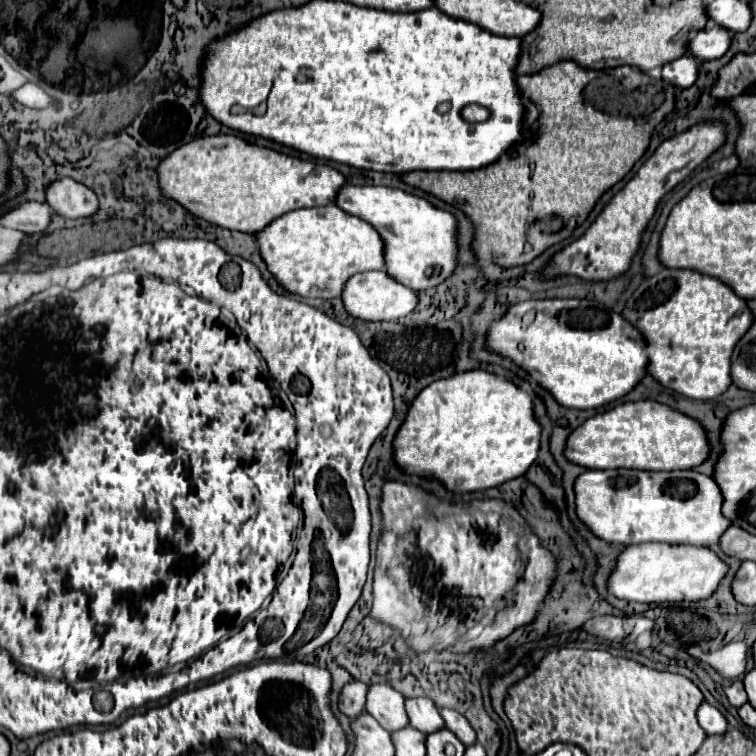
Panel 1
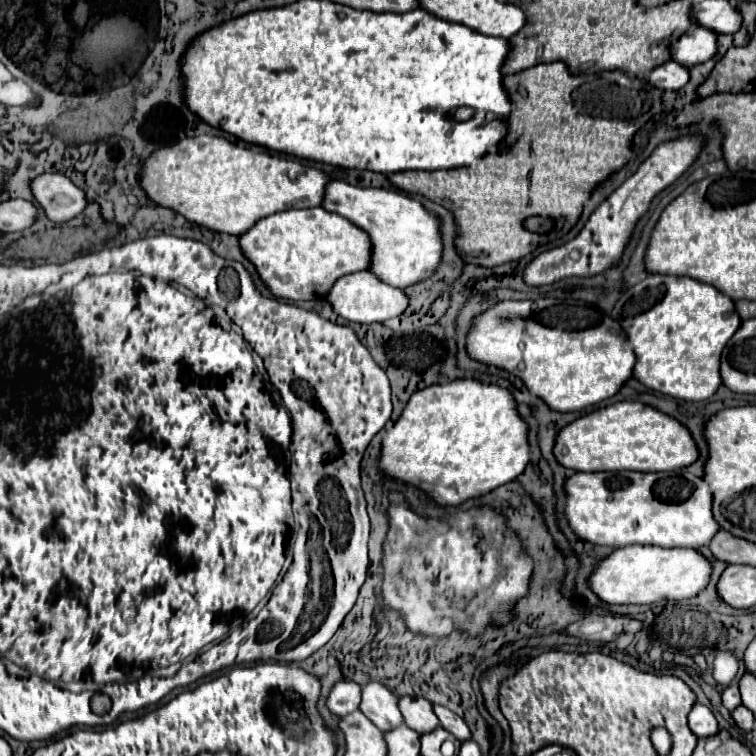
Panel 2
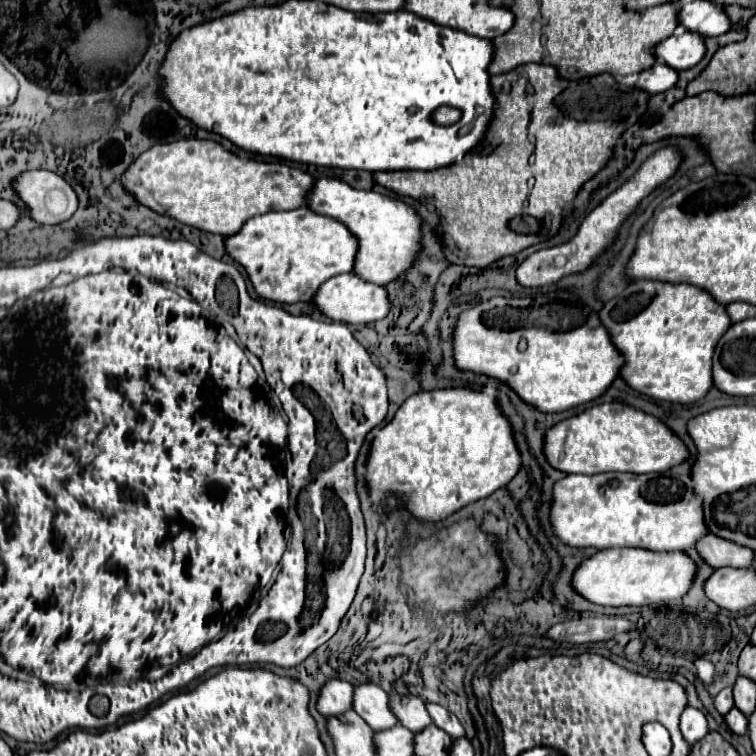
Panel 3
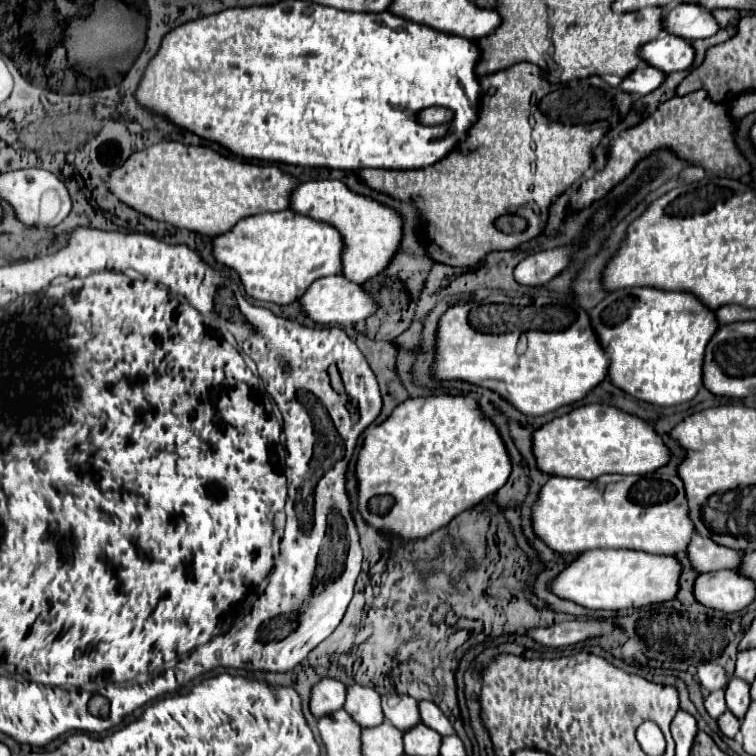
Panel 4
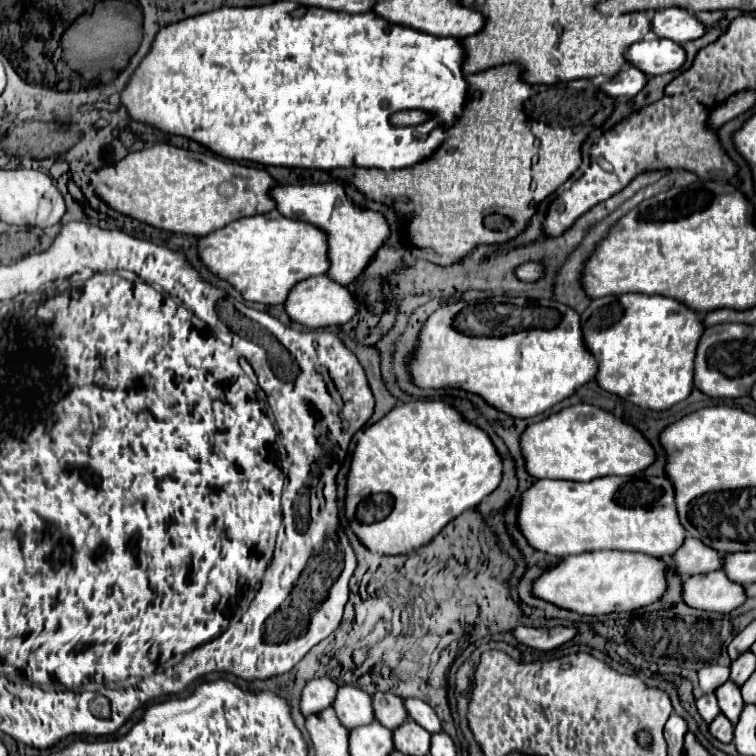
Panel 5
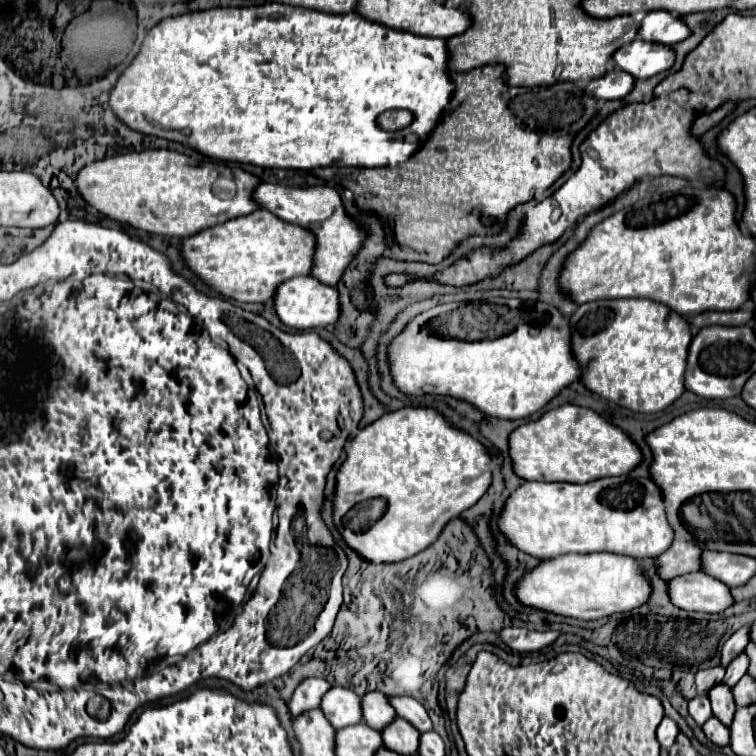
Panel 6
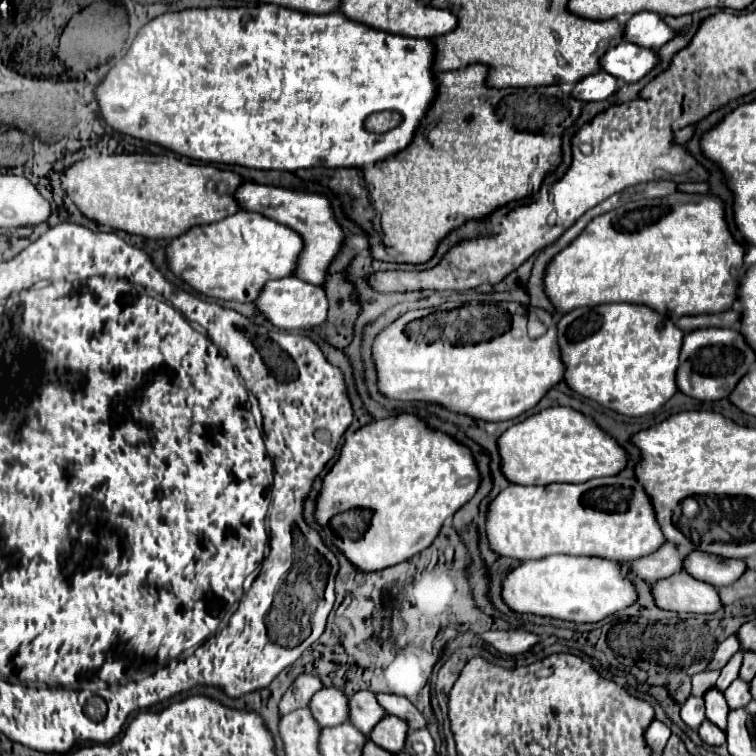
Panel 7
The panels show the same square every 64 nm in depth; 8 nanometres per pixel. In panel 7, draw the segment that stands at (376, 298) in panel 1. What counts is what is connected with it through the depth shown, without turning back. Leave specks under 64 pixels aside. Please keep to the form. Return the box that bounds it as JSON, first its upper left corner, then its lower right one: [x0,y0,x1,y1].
[256,276,328,330]

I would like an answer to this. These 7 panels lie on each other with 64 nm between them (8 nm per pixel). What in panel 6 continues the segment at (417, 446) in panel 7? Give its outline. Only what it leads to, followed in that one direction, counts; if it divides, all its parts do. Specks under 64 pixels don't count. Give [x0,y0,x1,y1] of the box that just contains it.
[334,406,492,562]

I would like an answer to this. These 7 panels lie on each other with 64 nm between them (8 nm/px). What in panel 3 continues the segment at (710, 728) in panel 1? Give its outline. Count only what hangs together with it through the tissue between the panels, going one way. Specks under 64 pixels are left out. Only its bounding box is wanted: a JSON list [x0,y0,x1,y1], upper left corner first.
[680,708,710,744]

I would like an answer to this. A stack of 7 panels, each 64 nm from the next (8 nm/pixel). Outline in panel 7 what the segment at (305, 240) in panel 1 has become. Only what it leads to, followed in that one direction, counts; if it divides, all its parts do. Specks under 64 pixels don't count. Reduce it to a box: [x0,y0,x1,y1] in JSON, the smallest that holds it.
[168,212,304,302]

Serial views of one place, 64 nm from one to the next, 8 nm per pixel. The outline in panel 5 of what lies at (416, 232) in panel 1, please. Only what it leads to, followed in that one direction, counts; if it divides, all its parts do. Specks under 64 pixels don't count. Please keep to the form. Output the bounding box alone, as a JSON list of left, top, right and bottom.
[272,182,392,284]

